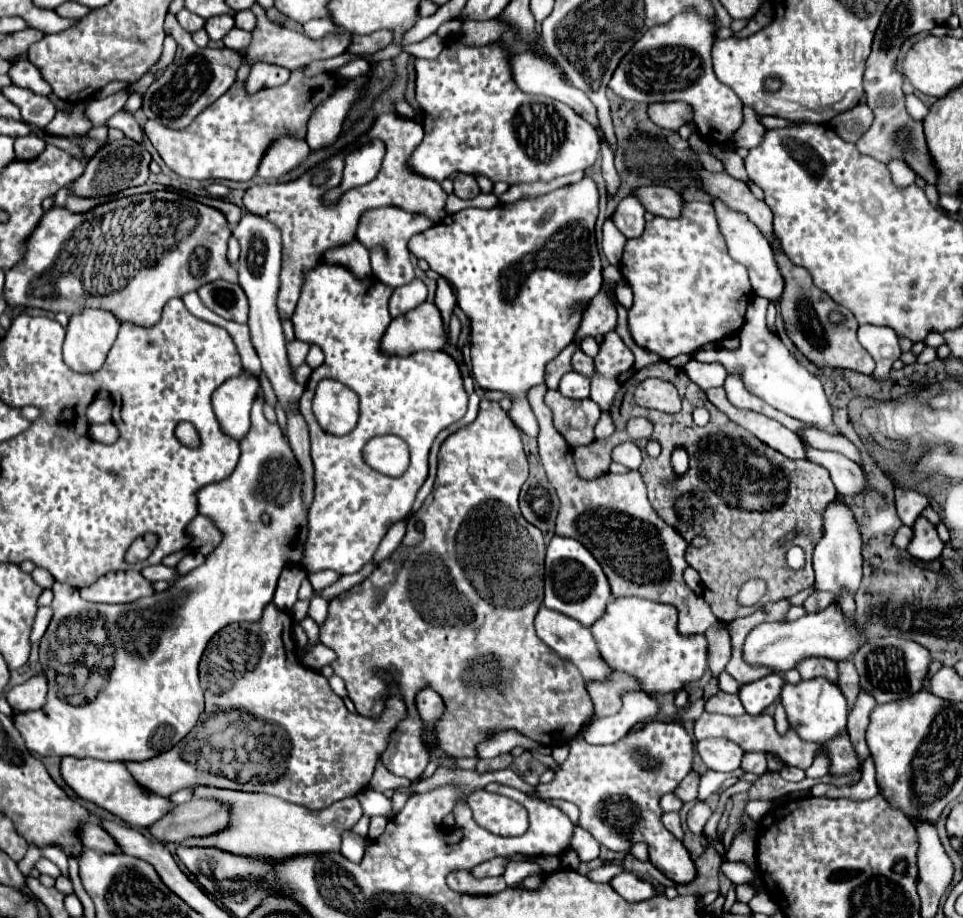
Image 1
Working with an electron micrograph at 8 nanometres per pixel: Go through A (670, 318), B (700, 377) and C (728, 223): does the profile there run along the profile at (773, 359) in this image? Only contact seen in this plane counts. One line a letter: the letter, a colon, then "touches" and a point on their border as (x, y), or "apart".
A: touches (745, 313)
B: touches (713, 361)
C: touches (761, 296)

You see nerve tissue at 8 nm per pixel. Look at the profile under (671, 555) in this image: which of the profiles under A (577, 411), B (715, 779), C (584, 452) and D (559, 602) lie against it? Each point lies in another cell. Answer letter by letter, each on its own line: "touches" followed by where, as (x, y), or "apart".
A: touches (553, 421)
B: apart
C: touches (579, 475)
D: touches (593, 556)

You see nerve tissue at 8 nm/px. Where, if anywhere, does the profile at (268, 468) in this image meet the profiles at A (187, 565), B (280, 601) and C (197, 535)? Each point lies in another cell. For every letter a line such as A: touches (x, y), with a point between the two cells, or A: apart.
A: touches (194, 568)
B: touches (278, 579)
C: touches (216, 527)

